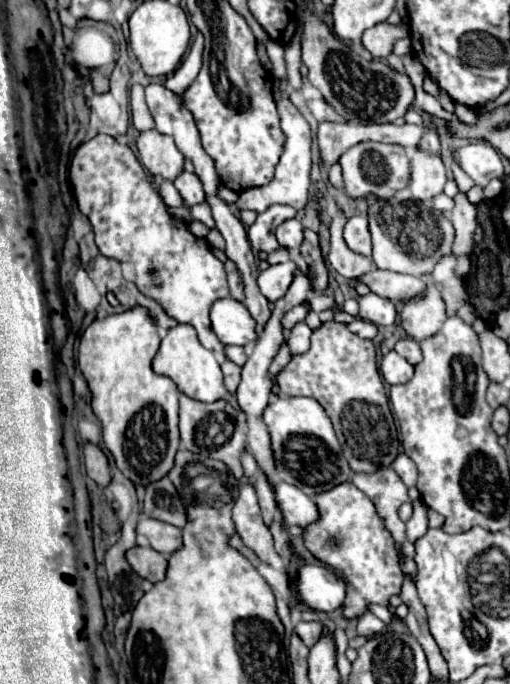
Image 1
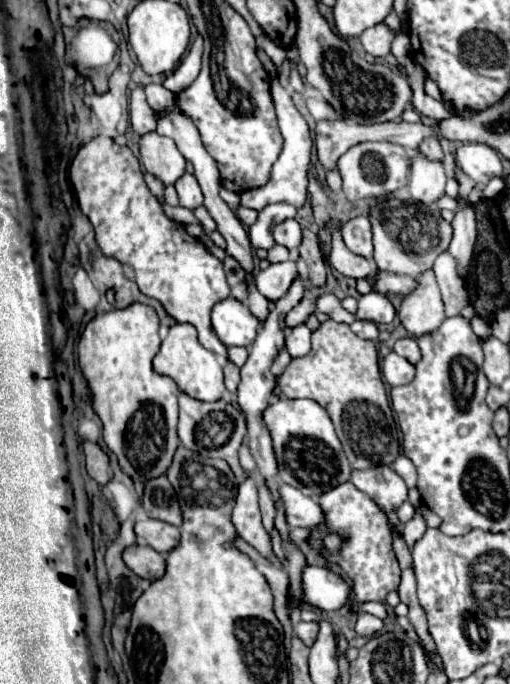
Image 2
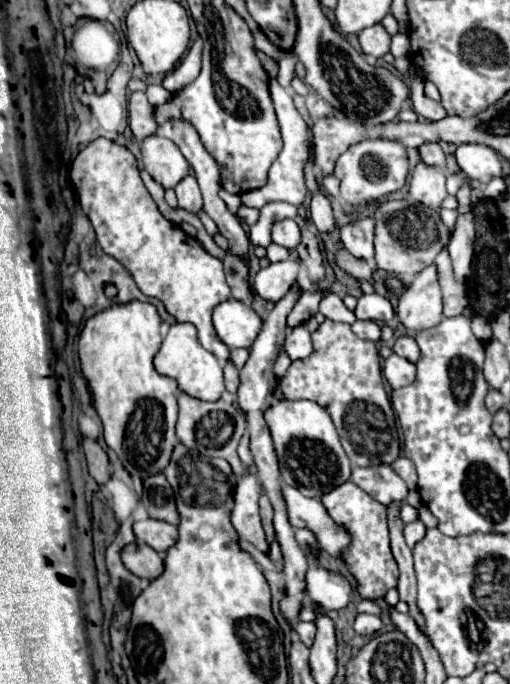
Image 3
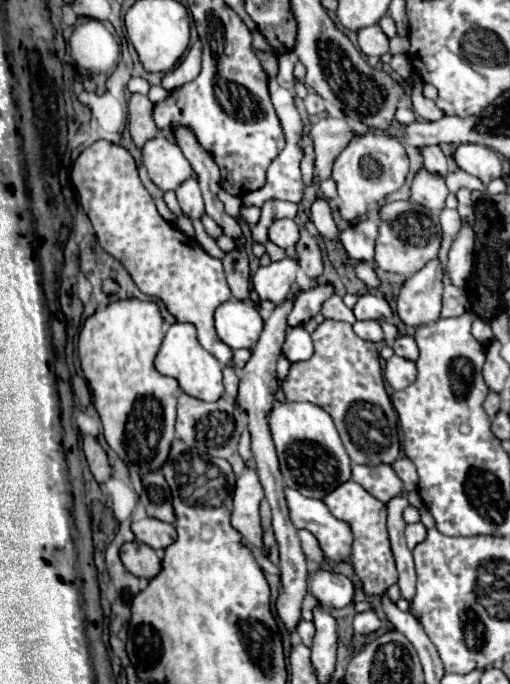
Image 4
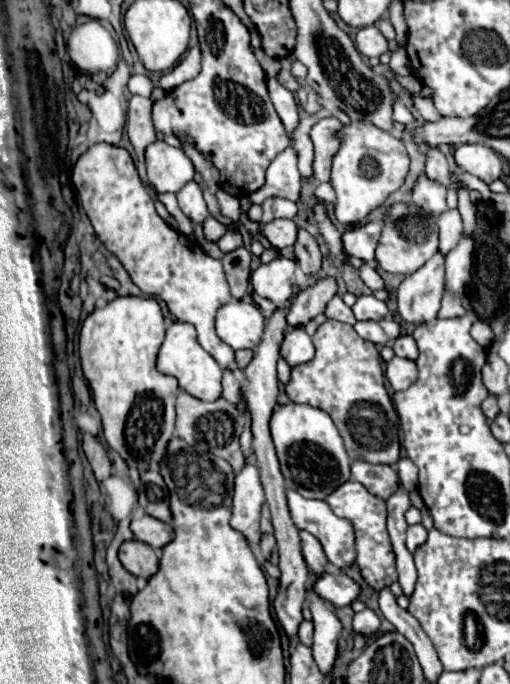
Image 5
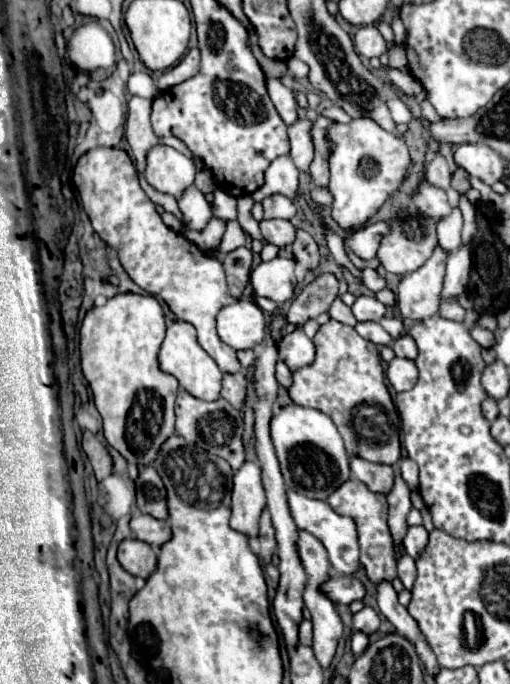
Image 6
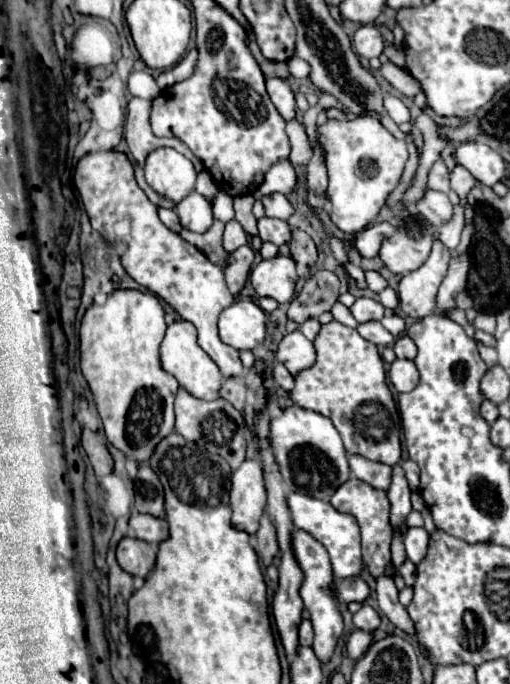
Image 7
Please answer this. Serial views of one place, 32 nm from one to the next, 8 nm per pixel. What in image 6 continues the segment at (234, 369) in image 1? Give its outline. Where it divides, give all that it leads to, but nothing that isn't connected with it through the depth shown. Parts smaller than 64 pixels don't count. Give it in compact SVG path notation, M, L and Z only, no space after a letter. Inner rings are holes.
M226 374L224 376L224 382L222 382L222 398L226 398L234 408L242 410L244 406L244 400L246 400L246 384L244 380L240 380L240 376L234 376L234 374Z

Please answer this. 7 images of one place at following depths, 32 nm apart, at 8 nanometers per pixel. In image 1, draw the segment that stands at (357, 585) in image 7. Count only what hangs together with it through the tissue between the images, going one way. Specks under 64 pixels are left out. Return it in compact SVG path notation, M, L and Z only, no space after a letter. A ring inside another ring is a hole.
M302 566L296 582L290 586L298 600L314 610L332 612L346 600L346 582L326 566Z

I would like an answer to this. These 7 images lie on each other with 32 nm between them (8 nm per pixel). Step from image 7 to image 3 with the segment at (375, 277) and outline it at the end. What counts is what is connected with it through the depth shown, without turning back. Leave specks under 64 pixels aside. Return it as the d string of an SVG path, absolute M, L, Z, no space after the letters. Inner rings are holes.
M344 248L338 250L338 254L336 254L336 264L338 264L344 272L356 276L358 280L366 280L366 282L374 284L374 270L372 270L372 266L370 266L366 260L358 260L358 258L350 256Z

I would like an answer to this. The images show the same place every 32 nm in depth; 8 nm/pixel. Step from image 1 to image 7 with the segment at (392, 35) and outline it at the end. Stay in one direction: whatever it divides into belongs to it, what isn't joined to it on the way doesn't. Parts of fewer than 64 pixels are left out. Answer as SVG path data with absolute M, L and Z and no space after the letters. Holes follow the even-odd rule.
M372 24L360 26L352 38L352 48L358 56L368 58L368 60L374 56L380 56L384 50L384 42L382 42L378 28Z

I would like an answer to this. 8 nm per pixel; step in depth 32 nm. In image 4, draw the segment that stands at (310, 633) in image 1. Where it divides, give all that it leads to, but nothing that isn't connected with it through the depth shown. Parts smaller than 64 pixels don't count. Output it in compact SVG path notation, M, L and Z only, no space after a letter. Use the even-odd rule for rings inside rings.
M302 620L302 622L298 624L296 632L298 632L298 636L300 636L302 644L306 644L306 646L310 646L310 644L312 644L312 638L314 638L314 624L312 624L312 622Z

